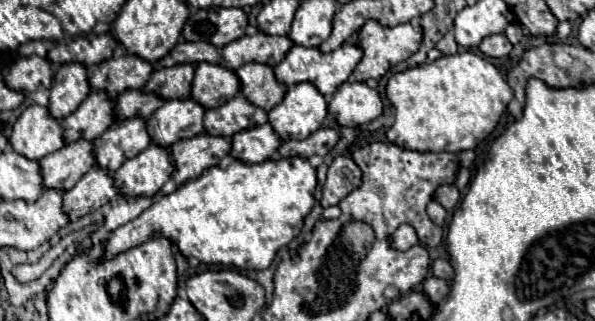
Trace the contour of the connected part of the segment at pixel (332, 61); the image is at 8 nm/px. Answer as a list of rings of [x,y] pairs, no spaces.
[[[345,42],[343,46],[339,46],[337,50],[327,52],[327,54],[323,54],[319,48],[293,46],[287,52],[285,60],[275,66],[275,76],[287,86],[293,86],[299,82],[311,82],[317,86],[317,90],[323,96],[331,96],[343,82],[347,82],[351,78],[351,74],[361,58],[363,58],[363,48],[359,44],[349,44],[349,42]]]

